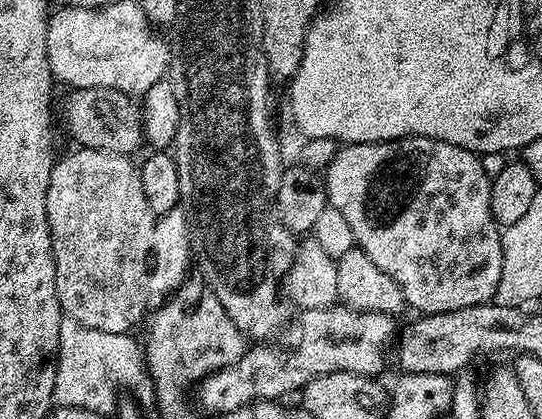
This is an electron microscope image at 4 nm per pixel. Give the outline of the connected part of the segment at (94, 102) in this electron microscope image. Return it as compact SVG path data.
M85 88L72 90L69 93L63 113L67 117L67 131L80 148L103 150L106 153L130 156L143 145L142 112L134 98L120 89L115 88Z

